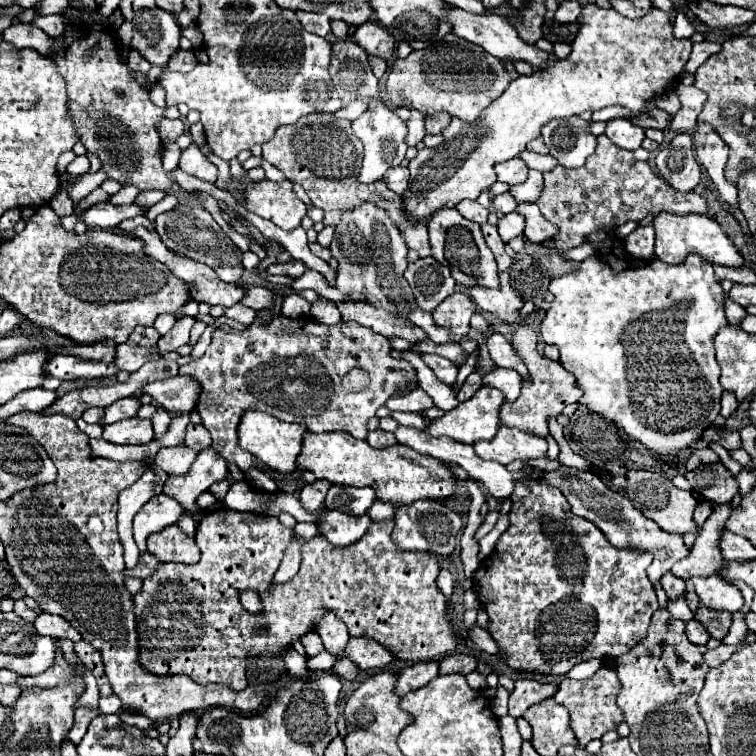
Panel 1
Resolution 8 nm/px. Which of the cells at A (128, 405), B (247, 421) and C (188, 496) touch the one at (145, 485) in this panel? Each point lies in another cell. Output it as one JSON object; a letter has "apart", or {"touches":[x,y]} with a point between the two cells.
{"A":"apart","B":"apart","C":{"touches":[163,483]}}

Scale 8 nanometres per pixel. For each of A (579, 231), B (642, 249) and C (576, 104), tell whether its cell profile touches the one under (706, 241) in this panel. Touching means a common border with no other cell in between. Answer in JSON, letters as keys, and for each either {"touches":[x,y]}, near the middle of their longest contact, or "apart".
{"A":{"touches":[680,214]},"B":{"touches":[654,239]},"C":"apart"}

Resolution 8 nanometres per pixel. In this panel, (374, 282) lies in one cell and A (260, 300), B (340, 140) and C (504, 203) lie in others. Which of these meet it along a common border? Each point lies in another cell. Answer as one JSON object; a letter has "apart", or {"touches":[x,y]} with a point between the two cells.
{"A":"apart","B":{"touches":[384,212]},"C":"apart"}

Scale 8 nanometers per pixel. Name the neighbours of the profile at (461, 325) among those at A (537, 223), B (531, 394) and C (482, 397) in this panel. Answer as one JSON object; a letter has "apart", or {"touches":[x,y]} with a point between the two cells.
{"A":"apart","B":"apart","C":"apart"}

